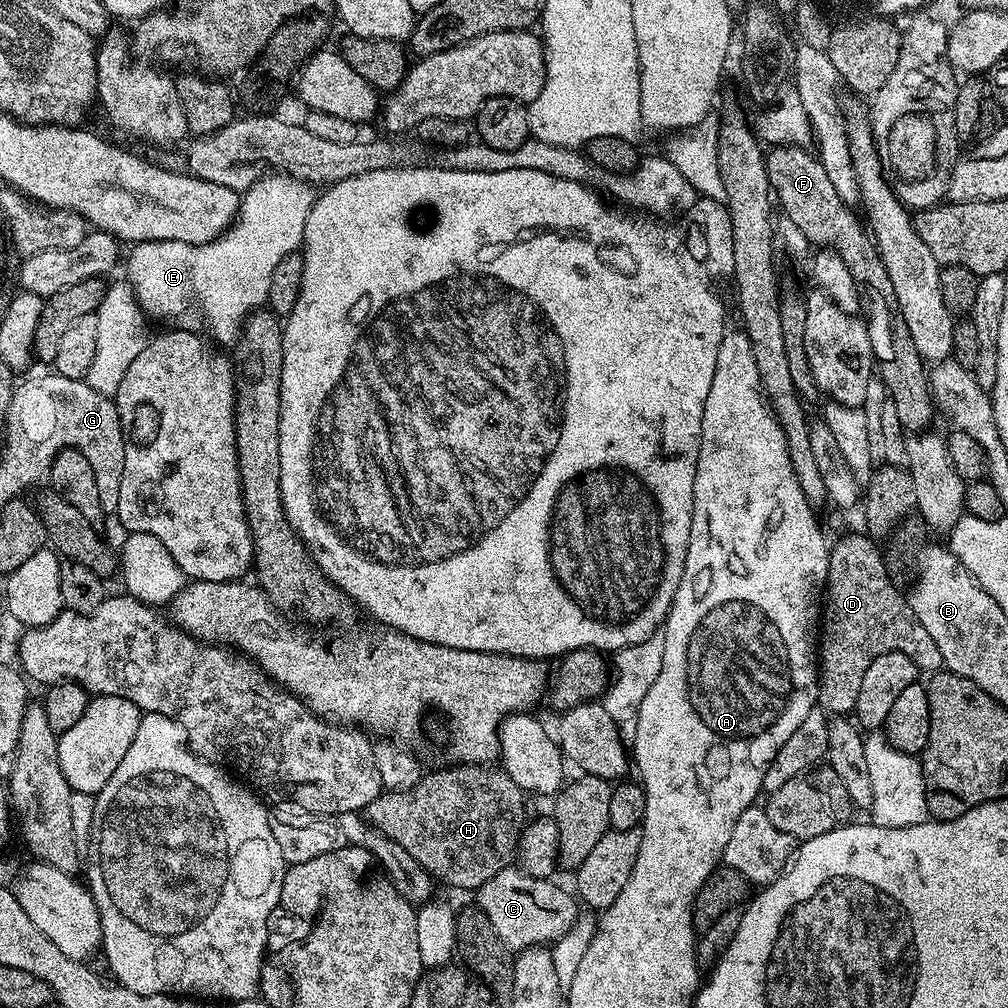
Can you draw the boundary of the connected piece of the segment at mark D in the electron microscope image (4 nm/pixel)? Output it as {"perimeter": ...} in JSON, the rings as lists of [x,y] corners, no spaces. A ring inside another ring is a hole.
{"perimeter":[[[861,534],[844,536],[830,548],[826,603],[822,608],[822,643],[818,648],[818,704],[828,714],[848,714],[855,709],[862,674],[866,674],[870,662],[874,662],[878,654],[906,654],[906,658],[910,658],[910,662],[914,662],[920,670],[936,670],[942,665],[938,645],[934,638],[930,638],[926,626],[922,626],[922,622],[918,622],[912,613],[905,593],[892,583],[888,568],[884,565],[884,553],[879,547],[876,549],[876,544],[873,537]]]}

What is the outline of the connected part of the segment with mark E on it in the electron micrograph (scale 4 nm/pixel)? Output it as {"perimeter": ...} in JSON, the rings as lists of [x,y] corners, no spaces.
{"perimeter":[[[268,174],[243,193],[236,223],[216,240],[133,243],[126,283],[145,317],[165,320],[165,325],[184,330],[197,312],[204,316],[209,334],[218,343],[235,345],[244,321],[268,303],[274,266],[303,245],[306,218],[316,197],[313,185],[307,182],[297,182],[284,174]]]}

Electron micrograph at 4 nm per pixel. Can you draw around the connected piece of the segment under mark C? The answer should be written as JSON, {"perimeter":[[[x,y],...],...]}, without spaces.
{"perimeter":[[[509,866],[494,874],[490,882],[475,893],[475,903],[490,918],[494,934],[504,945],[519,954],[528,948],[552,946],[574,926],[578,917],[578,900],[571,891],[563,892],[551,879],[534,878],[516,866]]]}

